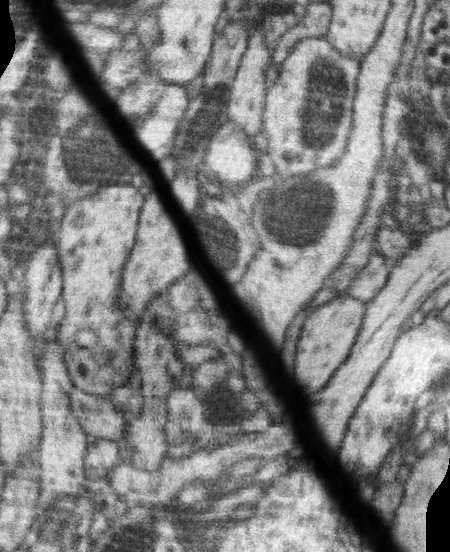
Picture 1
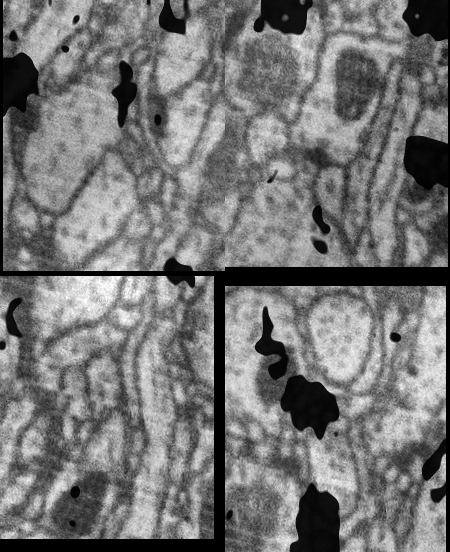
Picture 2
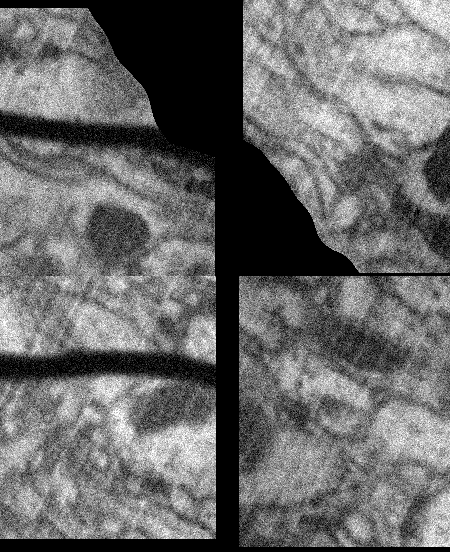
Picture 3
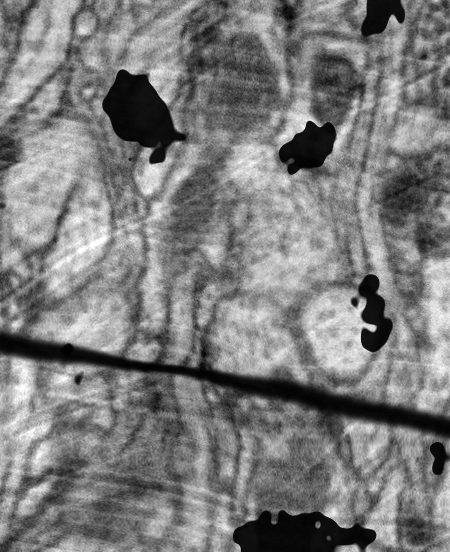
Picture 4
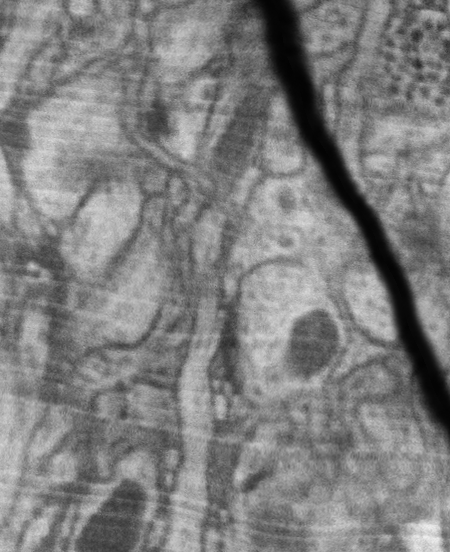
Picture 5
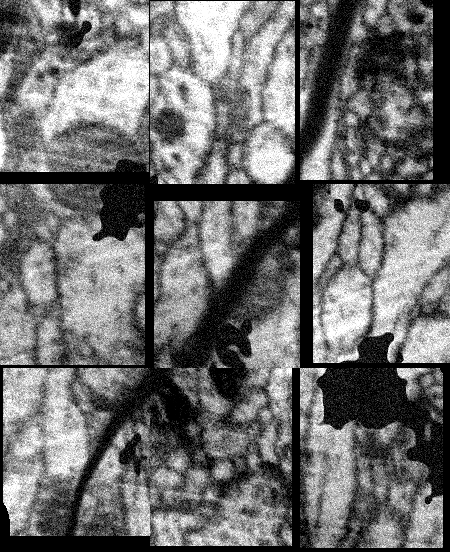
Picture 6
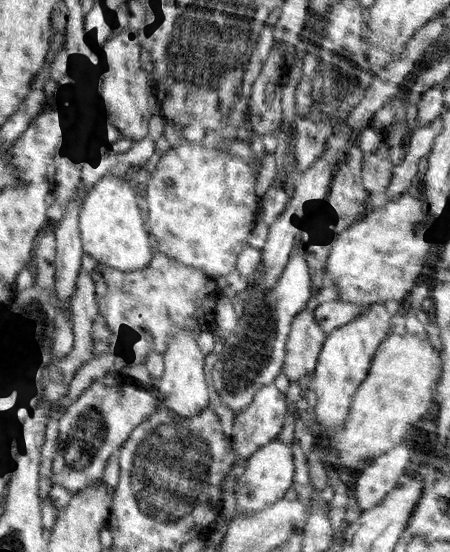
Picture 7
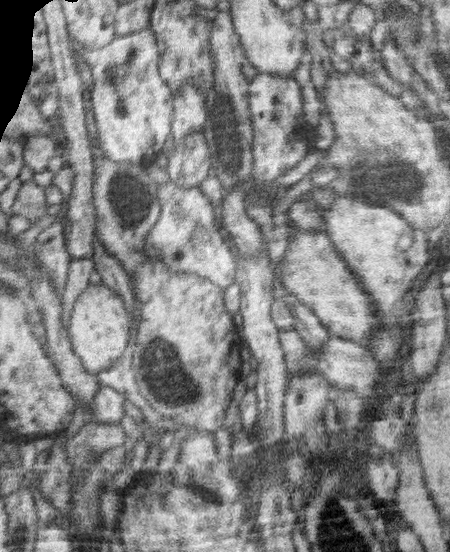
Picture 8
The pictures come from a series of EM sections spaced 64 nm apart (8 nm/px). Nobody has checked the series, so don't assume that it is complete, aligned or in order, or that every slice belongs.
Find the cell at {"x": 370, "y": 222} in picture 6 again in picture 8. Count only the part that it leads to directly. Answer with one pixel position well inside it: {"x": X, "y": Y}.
{"x": 78, "y": 271}

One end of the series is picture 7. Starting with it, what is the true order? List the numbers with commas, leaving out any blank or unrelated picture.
7, 4, 2, 5, 8, 3, 1, 6

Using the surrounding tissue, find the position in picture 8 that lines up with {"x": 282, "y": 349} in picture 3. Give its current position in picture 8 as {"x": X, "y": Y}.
{"x": 265, "y": 183}

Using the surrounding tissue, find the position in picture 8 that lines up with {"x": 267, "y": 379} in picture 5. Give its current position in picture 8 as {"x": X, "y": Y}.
{"x": 202, "y": 397}

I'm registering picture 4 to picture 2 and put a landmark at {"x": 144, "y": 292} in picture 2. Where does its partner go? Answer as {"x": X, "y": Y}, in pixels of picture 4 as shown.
{"x": 161, "y": 323}

